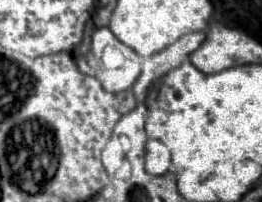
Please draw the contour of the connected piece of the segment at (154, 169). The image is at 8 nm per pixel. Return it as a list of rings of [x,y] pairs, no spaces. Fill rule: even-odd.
[[[150,139],[146,143],[146,171],[150,175],[164,175],[172,169],[172,161],[170,161],[170,151],[164,143]]]

